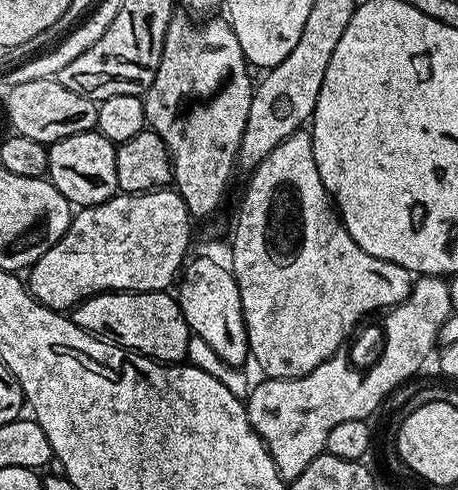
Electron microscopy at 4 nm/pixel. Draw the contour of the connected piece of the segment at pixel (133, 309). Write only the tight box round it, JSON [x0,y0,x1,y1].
[70,291,193,363]

